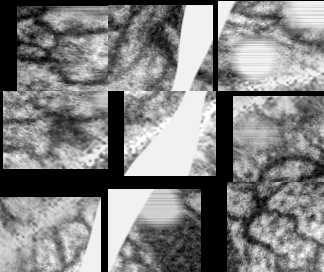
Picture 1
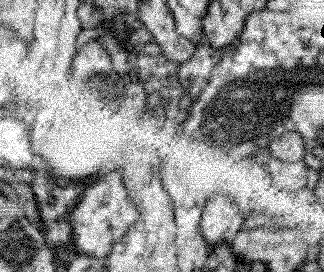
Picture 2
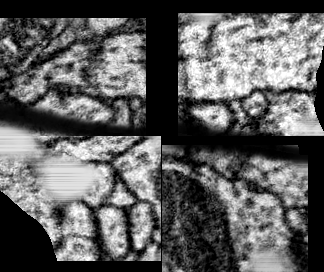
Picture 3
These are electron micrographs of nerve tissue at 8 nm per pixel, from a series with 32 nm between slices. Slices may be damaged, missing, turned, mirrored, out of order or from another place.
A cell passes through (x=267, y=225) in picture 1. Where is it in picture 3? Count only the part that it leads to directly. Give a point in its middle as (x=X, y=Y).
(x=297, y=189)

